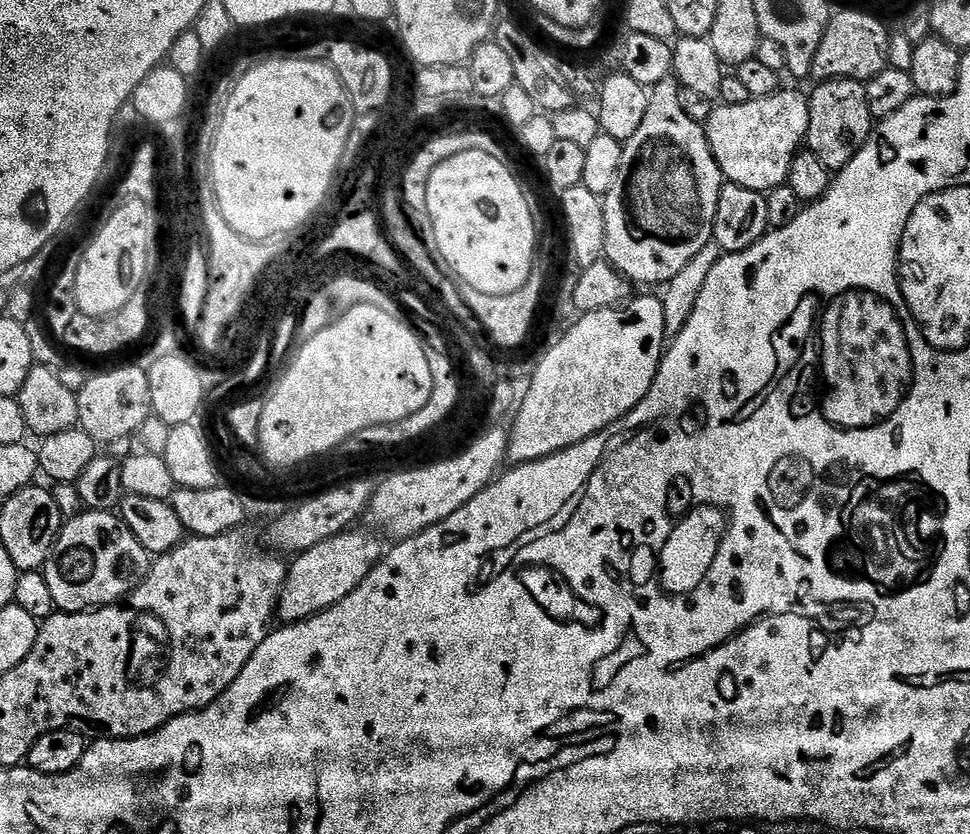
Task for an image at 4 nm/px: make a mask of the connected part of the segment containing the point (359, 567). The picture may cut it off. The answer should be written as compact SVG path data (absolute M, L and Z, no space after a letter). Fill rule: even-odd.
M349 530L334 538L326 538L326 542L318 542L310 550L299 553L296 561L288 564L288 577L280 591L278 616L284 624L297 624L299 620L308 620L322 610L342 602L346 594L353 592L367 578L370 570L382 559L386 544L379 540L377 533L356 532Z

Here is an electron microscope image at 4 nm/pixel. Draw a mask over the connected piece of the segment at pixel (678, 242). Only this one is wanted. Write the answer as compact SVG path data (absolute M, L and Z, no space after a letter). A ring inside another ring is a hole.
M669 78L658 82L648 92L648 105L646 106L646 116L642 119L642 126L635 131L634 136L623 143L622 150L622 166L618 166L618 174L614 178L614 186L610 186L610 190L603 196L604 213L606 214L606 242L604 243L604 256L609 264L624 277L625 281L636 284L657 284L663 286L669 280L674 278L674 274L678 274L678 270L682 270L682 266L686 266L686 262L690 262L690 258L694 258L694 254L698 254L698 250L702 250L702 246L713 243L712 231L714 230L714 218L718 214L718 194L720 187L726 183L724 176L720 173L718 162L714 158L714 154L710 150L710 142L708 134L703 123L690 118L679 101L681 87L676 83L675 79Z

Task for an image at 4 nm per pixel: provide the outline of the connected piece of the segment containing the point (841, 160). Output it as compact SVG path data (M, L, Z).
M832 79L817 83L815 87L808 96L810 122L806 148L814 154L814 158L818 158L818 162L822 162L822 166L826 166L829 172L835 174L842 171L854 158L854 154L858 154L858 150L868 141L874 131L874 118L870 114L870 102L866 98L866 90L861 81Z

